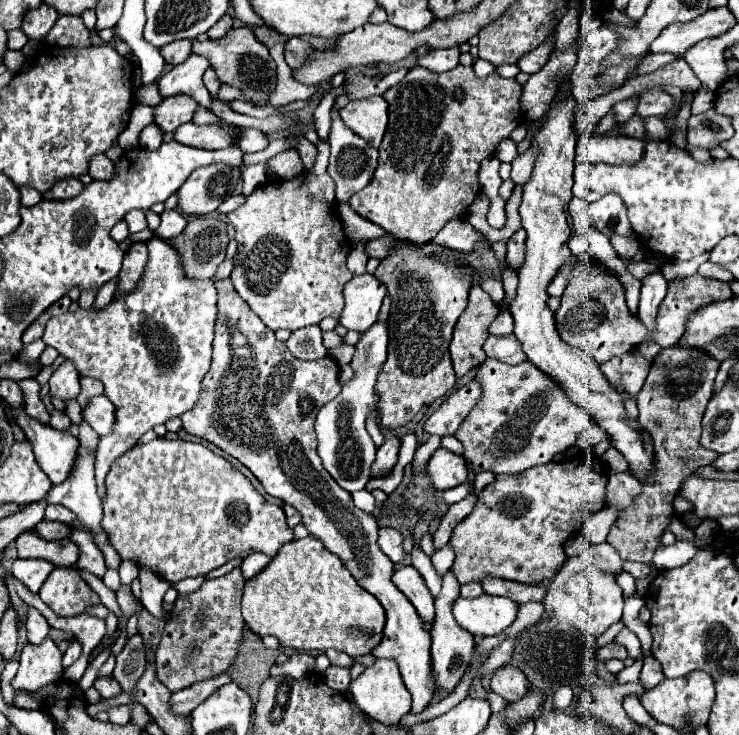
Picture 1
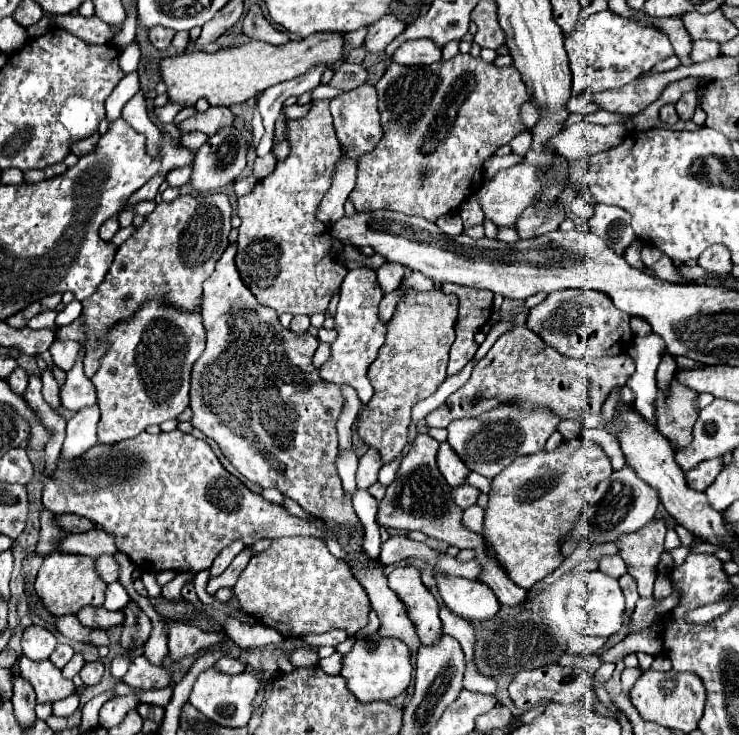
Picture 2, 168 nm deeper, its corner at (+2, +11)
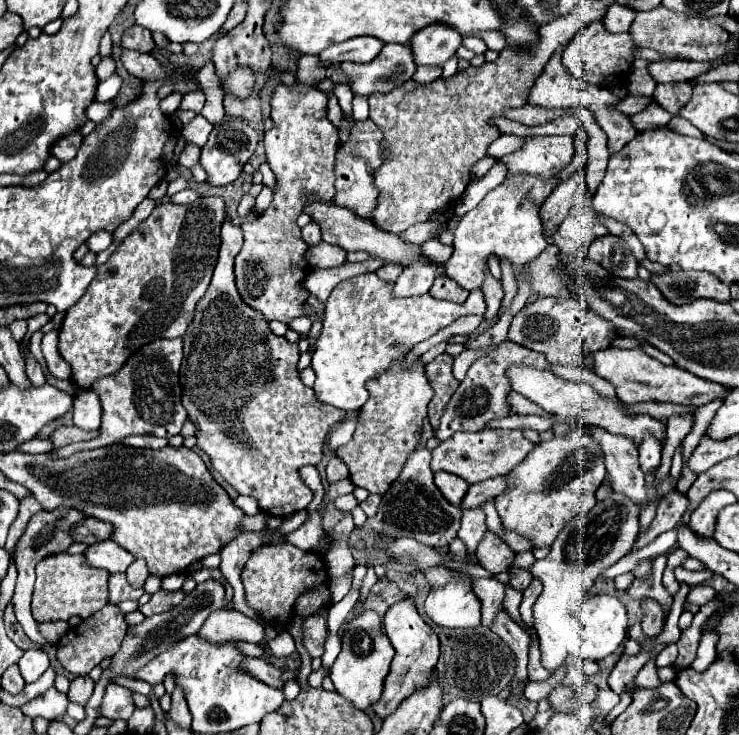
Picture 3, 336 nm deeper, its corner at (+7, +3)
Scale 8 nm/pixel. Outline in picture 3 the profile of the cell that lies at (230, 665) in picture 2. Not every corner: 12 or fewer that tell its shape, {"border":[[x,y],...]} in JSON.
{"border":[[244,657],[240,669],[270,687],[282,687],[282,671],[270,663]]}

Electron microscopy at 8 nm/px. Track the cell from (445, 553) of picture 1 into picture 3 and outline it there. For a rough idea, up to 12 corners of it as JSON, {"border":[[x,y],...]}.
{"border":[[509,584],[505,586],[503,607],[521,627],[526,624],[521,618],[519,607],[522,592]]}

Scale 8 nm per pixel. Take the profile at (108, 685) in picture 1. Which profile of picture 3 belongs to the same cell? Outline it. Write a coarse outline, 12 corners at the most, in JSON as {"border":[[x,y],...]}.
{"border":[[74,677],[70,701],[86,705],[94,691],[90,677]]}

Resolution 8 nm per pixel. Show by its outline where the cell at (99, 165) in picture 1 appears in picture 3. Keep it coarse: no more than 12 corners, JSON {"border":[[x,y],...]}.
{"border":[[82,135],[62,137],[52,155],[62,163],[76,157]]}

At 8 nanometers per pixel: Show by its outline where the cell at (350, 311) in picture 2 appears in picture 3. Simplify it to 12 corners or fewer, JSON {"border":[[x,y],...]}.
{"border":[[376,273],[324,305],[312,355],[316,397],[358,411],[364,383],[462,315],[464,305],[396,299]]}

